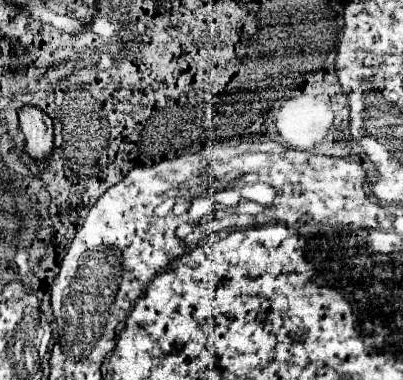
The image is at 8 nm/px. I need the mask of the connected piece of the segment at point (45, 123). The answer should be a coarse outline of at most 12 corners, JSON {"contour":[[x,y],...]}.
{"contour":[[36,107],[18,117],[26,155],[46,163],[54,151],[52,119]]}

